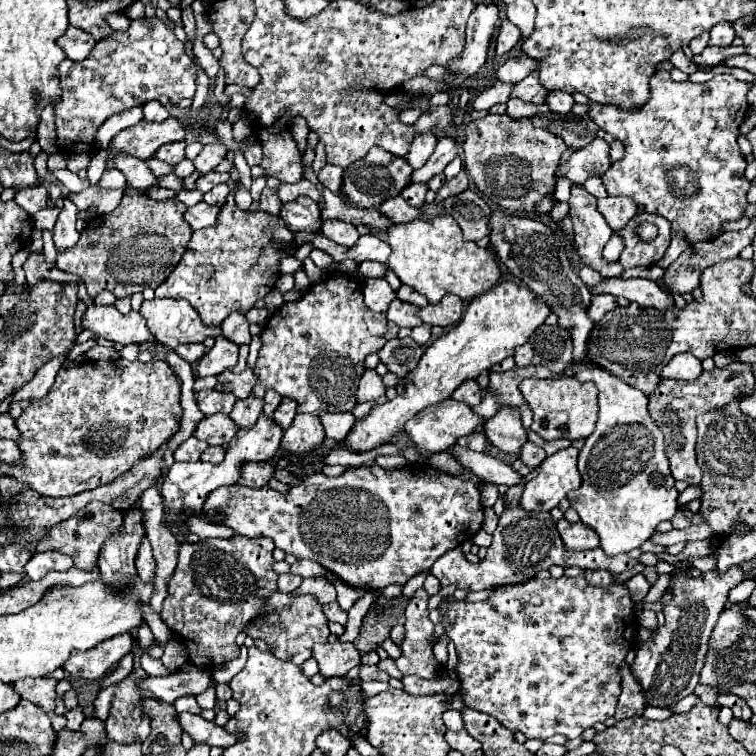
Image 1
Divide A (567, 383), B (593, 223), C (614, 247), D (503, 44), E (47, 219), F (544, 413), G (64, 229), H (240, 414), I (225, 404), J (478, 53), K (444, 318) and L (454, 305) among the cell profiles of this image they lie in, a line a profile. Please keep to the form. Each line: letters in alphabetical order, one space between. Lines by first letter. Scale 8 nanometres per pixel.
A F
B
C
D
E
G
H
I
J
K L

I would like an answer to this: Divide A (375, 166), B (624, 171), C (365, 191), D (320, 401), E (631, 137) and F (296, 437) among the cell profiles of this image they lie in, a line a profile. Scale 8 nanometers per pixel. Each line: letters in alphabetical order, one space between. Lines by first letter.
A C
B E
D
F

